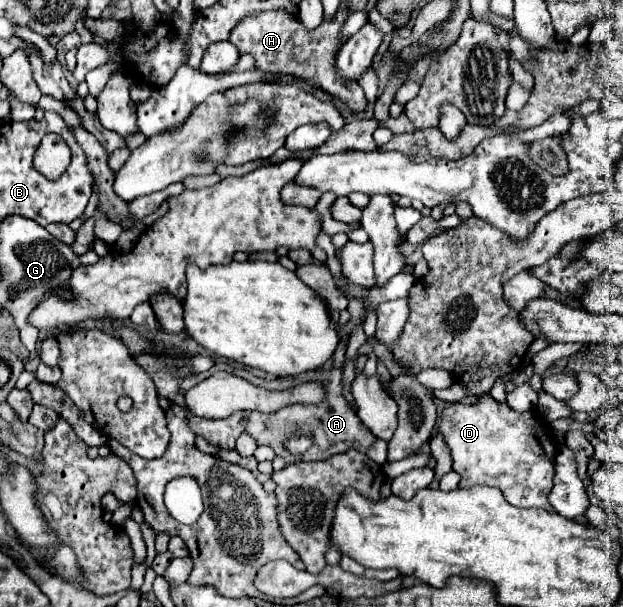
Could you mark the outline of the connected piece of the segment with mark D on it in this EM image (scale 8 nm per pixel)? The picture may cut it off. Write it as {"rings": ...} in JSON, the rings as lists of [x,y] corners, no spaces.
{"rings":[[[487,396],[475,404],[451,404],[447,410],[443,410],[437,430],[443,436],[447,448],[451,450],[453,470],[461,476],[459,488],[471,488],[475,484],[495,486],[503,492],[505,500],[517,508],[551,510],[547,496],[553,488],[553,474],[555,474],[553,456],[557,452],[557,440],[555,440],[551,428],[549,428],[549,434],[545,432],[537,412],[521,414],[521,412],[509,408],[507,402],[497,404],[491,396]]]}

